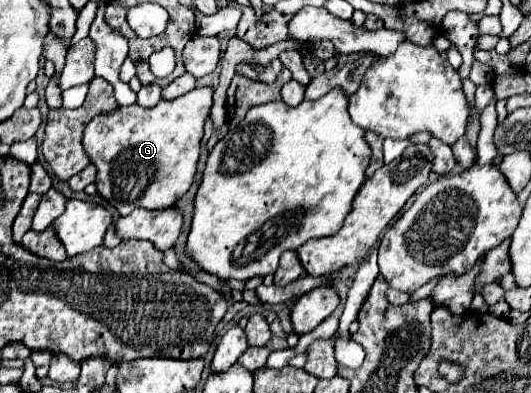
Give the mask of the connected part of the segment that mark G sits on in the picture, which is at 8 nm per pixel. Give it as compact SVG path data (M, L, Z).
M210 86L194 88L176 100L160 100L154 108L132 104L100 114L88 122L82 144L98 168L98 194L102 194L120 216L126 216L134 208L170 208L190 190L198 170L200 140L204 136L204 122L210 116L212 94L214 90Z

